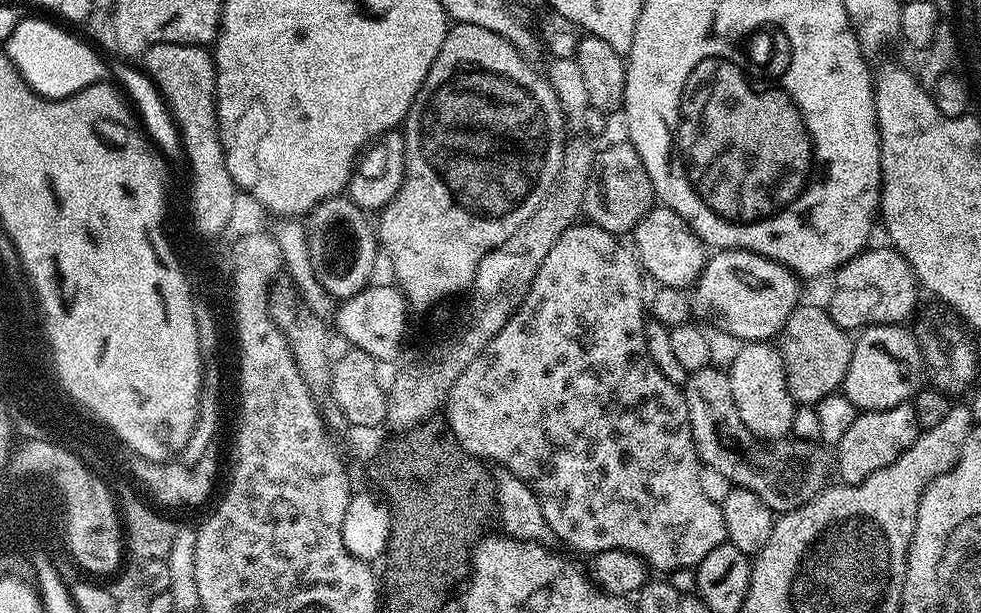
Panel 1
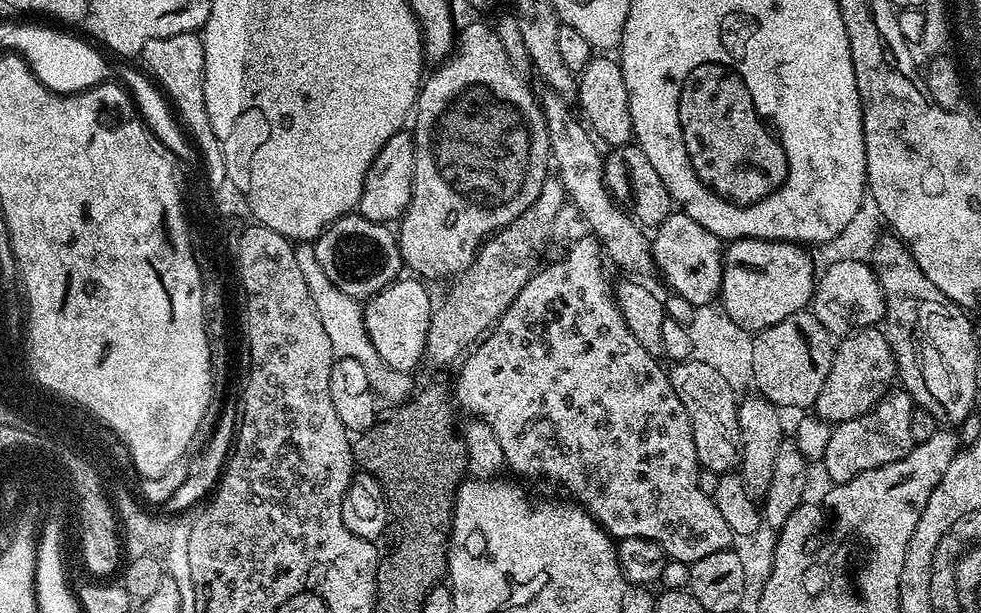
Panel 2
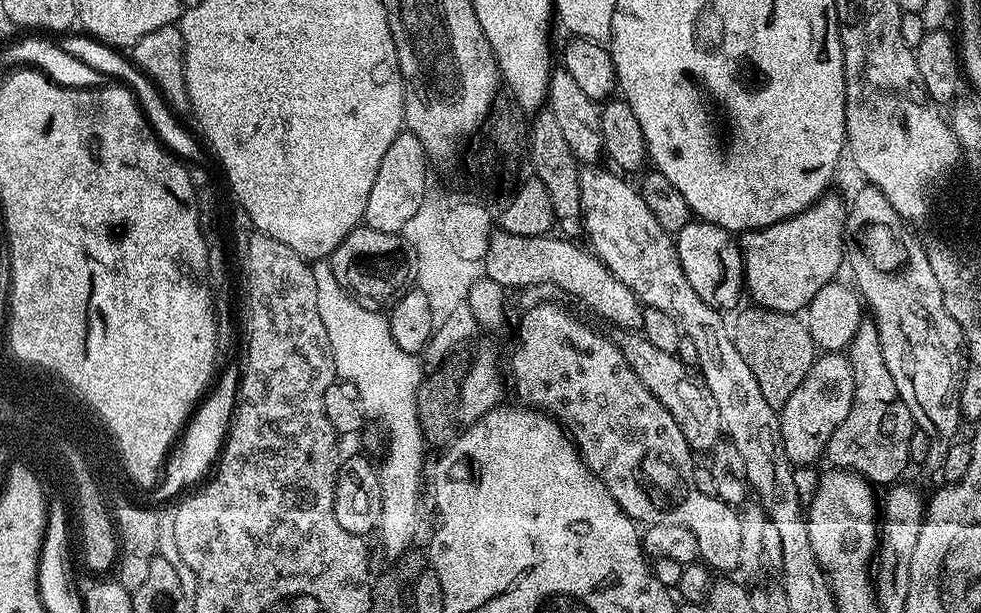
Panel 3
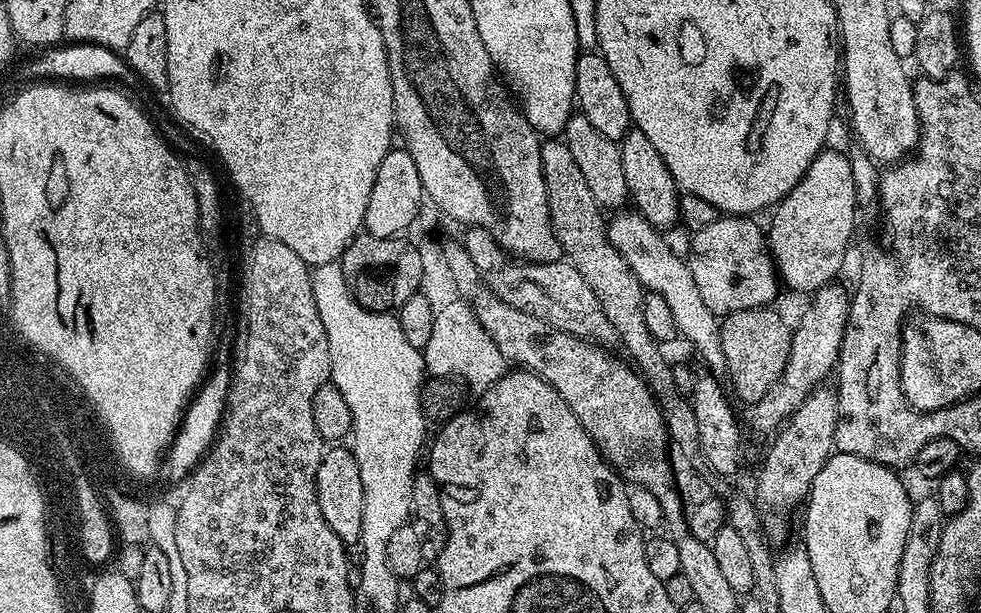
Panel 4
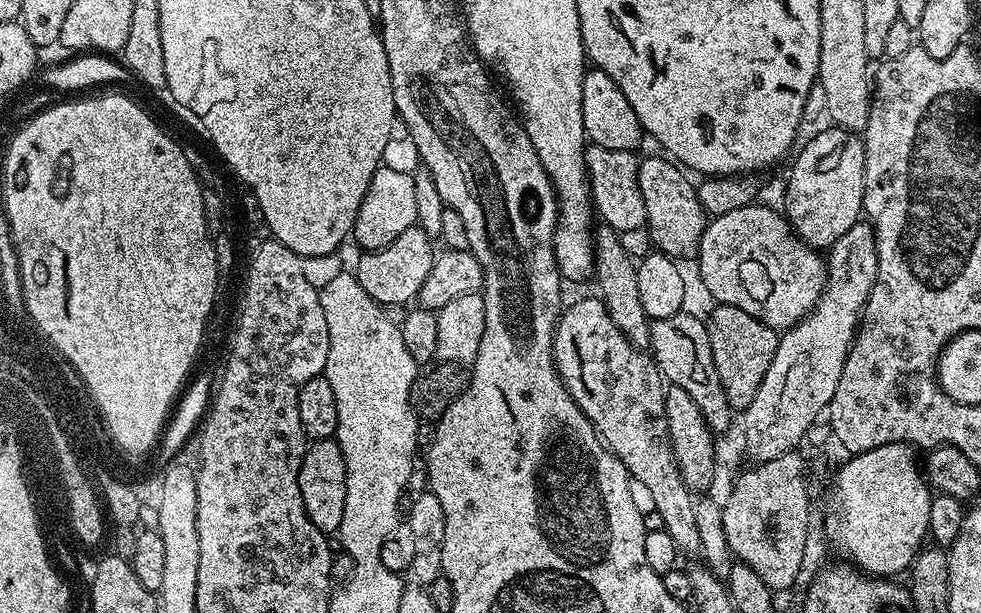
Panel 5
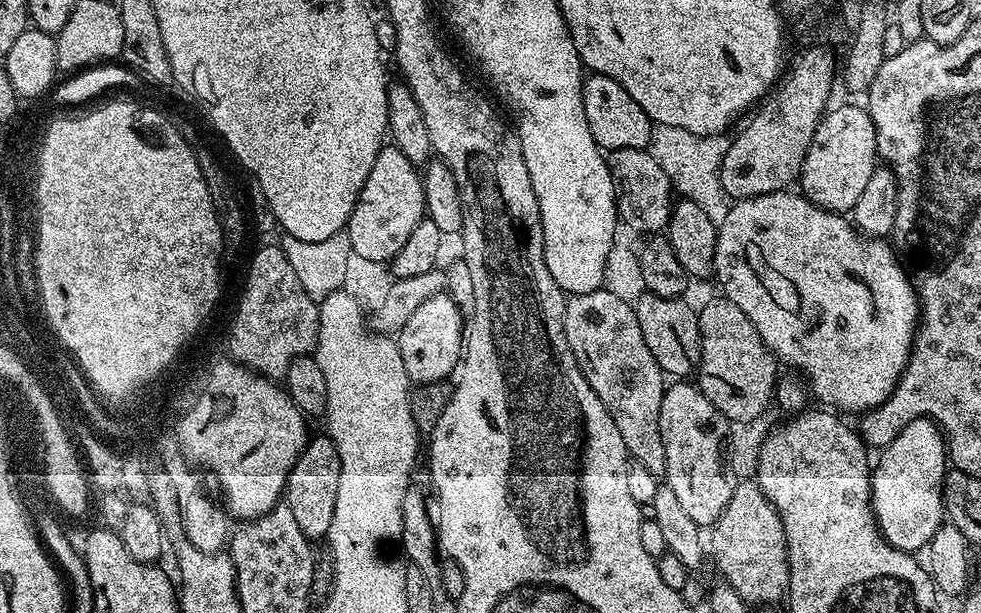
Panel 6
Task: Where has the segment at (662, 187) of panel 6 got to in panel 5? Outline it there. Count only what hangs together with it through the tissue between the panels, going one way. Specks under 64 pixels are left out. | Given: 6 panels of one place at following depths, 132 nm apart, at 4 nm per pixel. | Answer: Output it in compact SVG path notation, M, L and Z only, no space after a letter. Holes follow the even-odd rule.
M594 143L584 149L584 161L588 171L588 188L592 191L592 207L595 215L600 216L619 234L636 232L645 227L646 202L642 202L642 190L638 186L638 156L626 150L606 150Z

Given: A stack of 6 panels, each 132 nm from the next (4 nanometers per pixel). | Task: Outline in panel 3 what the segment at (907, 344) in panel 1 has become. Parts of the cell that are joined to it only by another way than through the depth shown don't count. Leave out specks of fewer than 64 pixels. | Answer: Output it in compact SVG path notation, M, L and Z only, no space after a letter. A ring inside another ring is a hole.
M843 351L824 352L817 355L810 366L802 386L790 394L783 408L779 409L782 442L786 446L788 459L796 466L812 466L816 459L825 455L830 438L854 402L854 370Z

